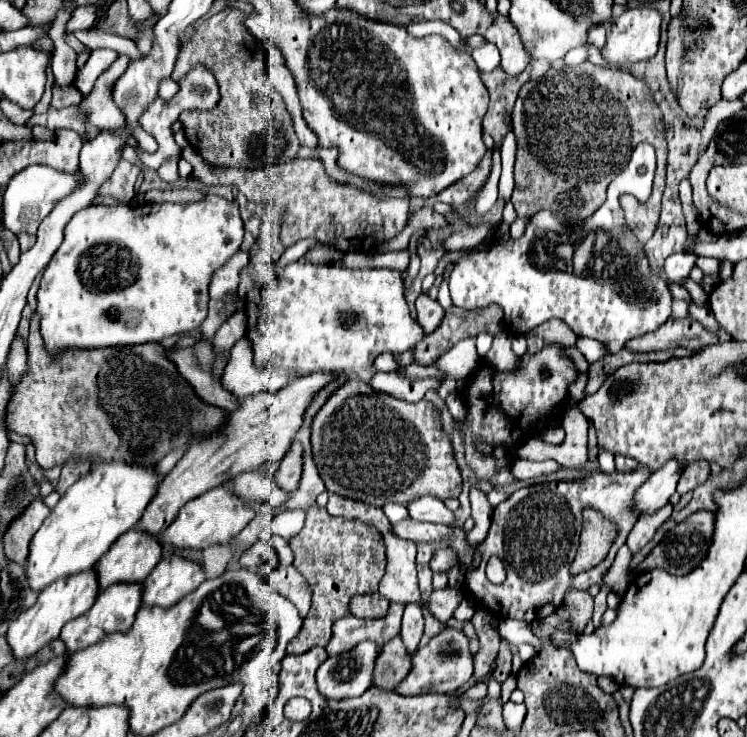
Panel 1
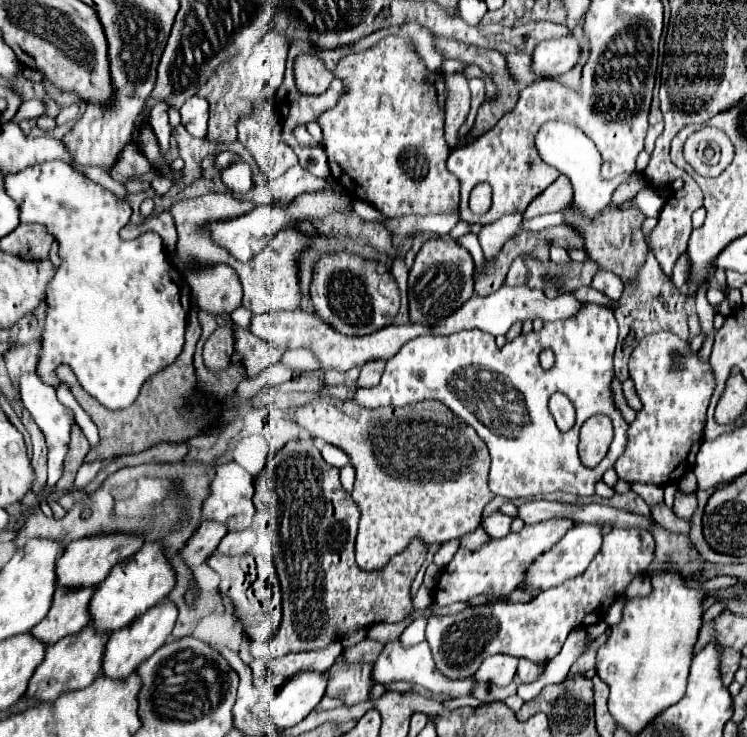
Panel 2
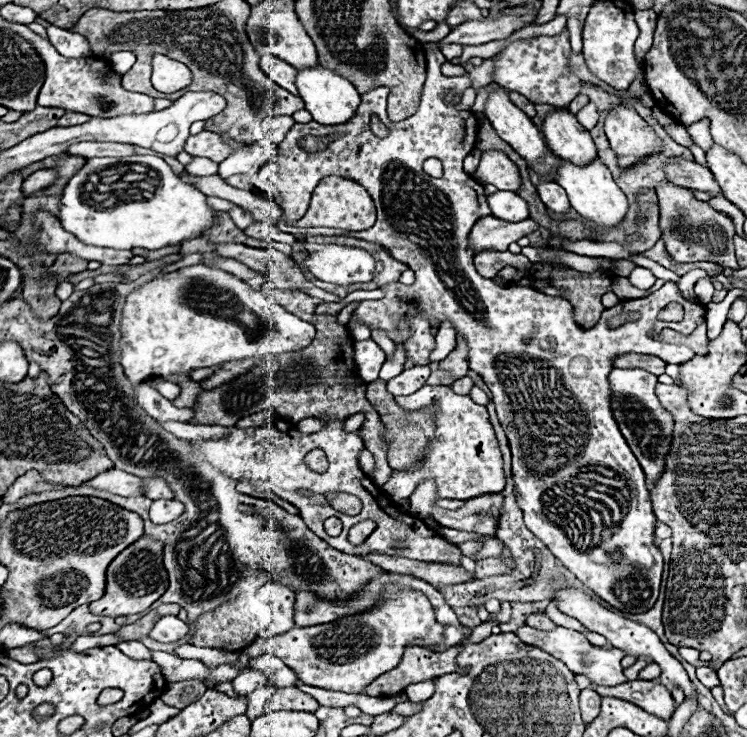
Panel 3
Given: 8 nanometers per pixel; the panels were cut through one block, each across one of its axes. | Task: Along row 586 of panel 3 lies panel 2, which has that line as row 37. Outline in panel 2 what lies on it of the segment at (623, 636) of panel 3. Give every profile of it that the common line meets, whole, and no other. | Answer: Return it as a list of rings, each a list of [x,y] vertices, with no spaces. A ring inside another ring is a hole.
[[[574,36],[540,42],[534,50],[532,70],[538,76],[546,76],[546,78],[562,76],[578,64],[580,52],[582,48]]]

